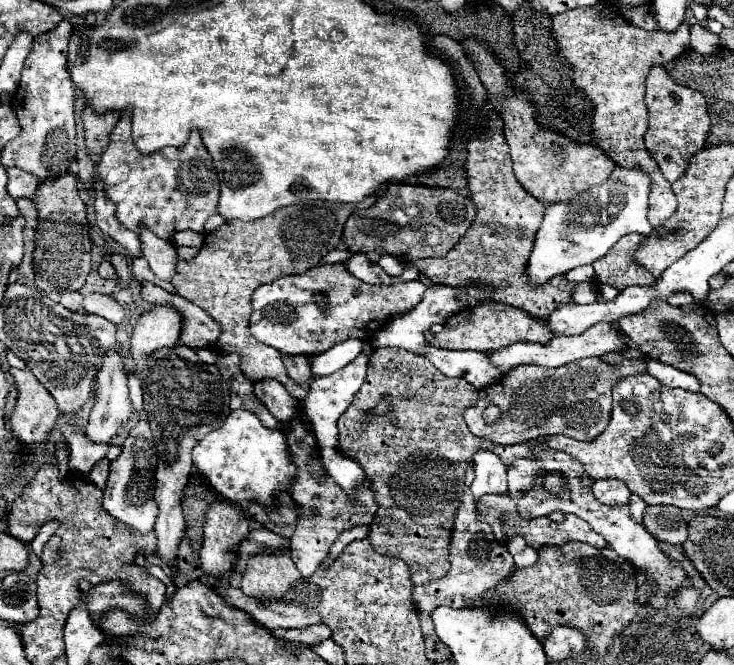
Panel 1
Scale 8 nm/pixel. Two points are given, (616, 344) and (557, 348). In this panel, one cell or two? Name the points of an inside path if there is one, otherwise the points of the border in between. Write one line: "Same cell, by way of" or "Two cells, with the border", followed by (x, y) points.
Same cell, by way of (569, 346)

